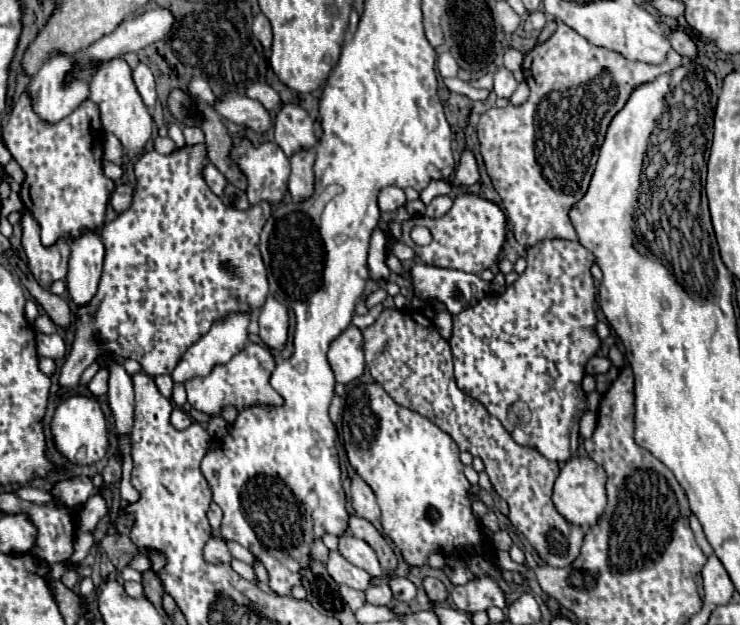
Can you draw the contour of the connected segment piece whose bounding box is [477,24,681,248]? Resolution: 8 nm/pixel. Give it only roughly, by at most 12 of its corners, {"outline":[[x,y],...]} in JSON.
{"outline":[[565,24],[477,136],[515,240],[577,240],[609,122],[671,72]]}

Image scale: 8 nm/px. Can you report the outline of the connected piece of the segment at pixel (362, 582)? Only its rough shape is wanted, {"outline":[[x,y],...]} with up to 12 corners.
{"outline":[[329,550],[329,576],[355,590],[369,588],[371,576]]}

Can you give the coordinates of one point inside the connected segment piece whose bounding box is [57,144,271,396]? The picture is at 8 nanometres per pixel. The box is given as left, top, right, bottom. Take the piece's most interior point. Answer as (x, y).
(179, 259)

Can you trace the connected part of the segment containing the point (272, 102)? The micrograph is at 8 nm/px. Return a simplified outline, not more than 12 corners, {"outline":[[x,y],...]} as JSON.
{"outline":[[253,84],[247,96],[259,100],[267,110],[283,104],[279,94],[267,84]]}

